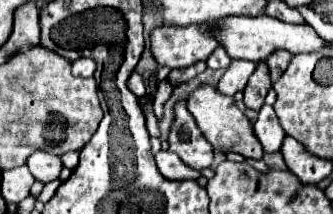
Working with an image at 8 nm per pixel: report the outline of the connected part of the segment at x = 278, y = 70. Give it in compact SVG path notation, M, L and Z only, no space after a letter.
M275 51L275 53L271 53L269 57L267 57L267 65L269 65L269 71L271 71L271 81L277 81L279 77L281 77L281 73L287 69L287 65L289 65L289 61L291 61L291 53L289 51Z

